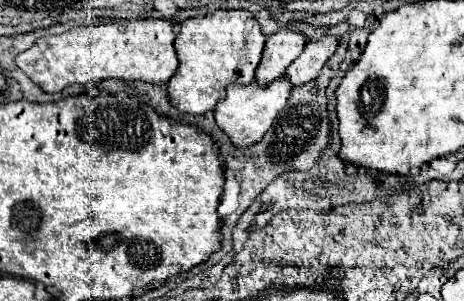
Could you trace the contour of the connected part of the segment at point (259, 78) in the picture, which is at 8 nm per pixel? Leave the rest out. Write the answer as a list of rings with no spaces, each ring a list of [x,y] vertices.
[[[284,26],[282,30],[268,36],[260,66],[256,68],[256,82],[266,84],[280,78],[286,68],[302,54],[308,44],[308,36],[294,26]]]

